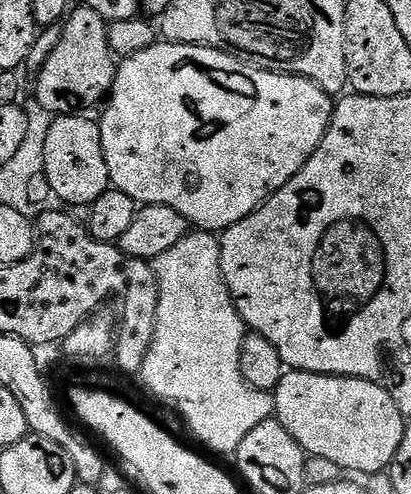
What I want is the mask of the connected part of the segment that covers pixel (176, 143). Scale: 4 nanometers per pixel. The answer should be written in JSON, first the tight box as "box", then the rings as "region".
{"box":[99,42,334,234],"region":[[[155,42],[147,50],[139,50],[139,54],[124,57],[120,61],[117,76],[113,79],[113,91],[104,105],[105,113],[99,116],[109,183],[112,187],[123,190],[123,194],[127,194],[139,206],[171,206],[171,210],[179,210],[179,214],[183,214],[183,218],[194,229],[214,234],[224,233],[225,229],[235,226],[235,222],[251,215],[282,186],[291,182],[295,174],[299,174],[299,170],[311,158],[311,154],[315,154],[319,142],[325,137],[329,121],[333,119],[334,107],[331,97],[306,76],[291,76],[288,72],[269,72],[266,68],[255,68],[240,60],[232,51],[223,48],[206,48],[204,44]]]}

